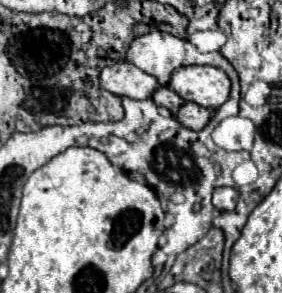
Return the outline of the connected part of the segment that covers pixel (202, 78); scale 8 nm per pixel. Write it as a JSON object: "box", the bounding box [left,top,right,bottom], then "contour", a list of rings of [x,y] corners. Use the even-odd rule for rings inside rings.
{"box":[168,66,230,110],"contour":[[[212,66],[178,68],[168,86],[186,102],[196,102],[208,110],[220,108],[230,98],[230,78]]]}

